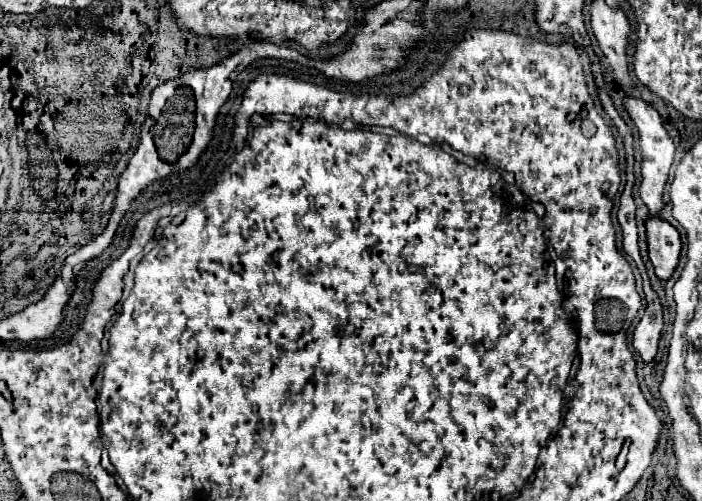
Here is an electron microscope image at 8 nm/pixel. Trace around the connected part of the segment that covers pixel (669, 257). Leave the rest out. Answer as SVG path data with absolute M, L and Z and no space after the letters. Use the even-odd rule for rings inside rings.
M649 217L645 221L645 229L647 229L649 259L655 267L655 273L659 279L669 279L673 269L677 267L677 259L681 253L679 231L661 217Z

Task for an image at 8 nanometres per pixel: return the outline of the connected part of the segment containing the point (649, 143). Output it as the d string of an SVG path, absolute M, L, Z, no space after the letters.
M625 97L623 99L623 107L627 109L629 117L633 119L633 123L635 123L637 131L639 131L639 145L641 145L641 157L643 157L639 195L645 201L645 205L649 207L649 213L657 215L659 209L663 207L663 189L665 189L665 183L667 183L667 177L669 177L669 169L671 169L671 163L673 163L675 145L673 145L669 133L665 131L659 113L647 101L643 101L639 97Z

